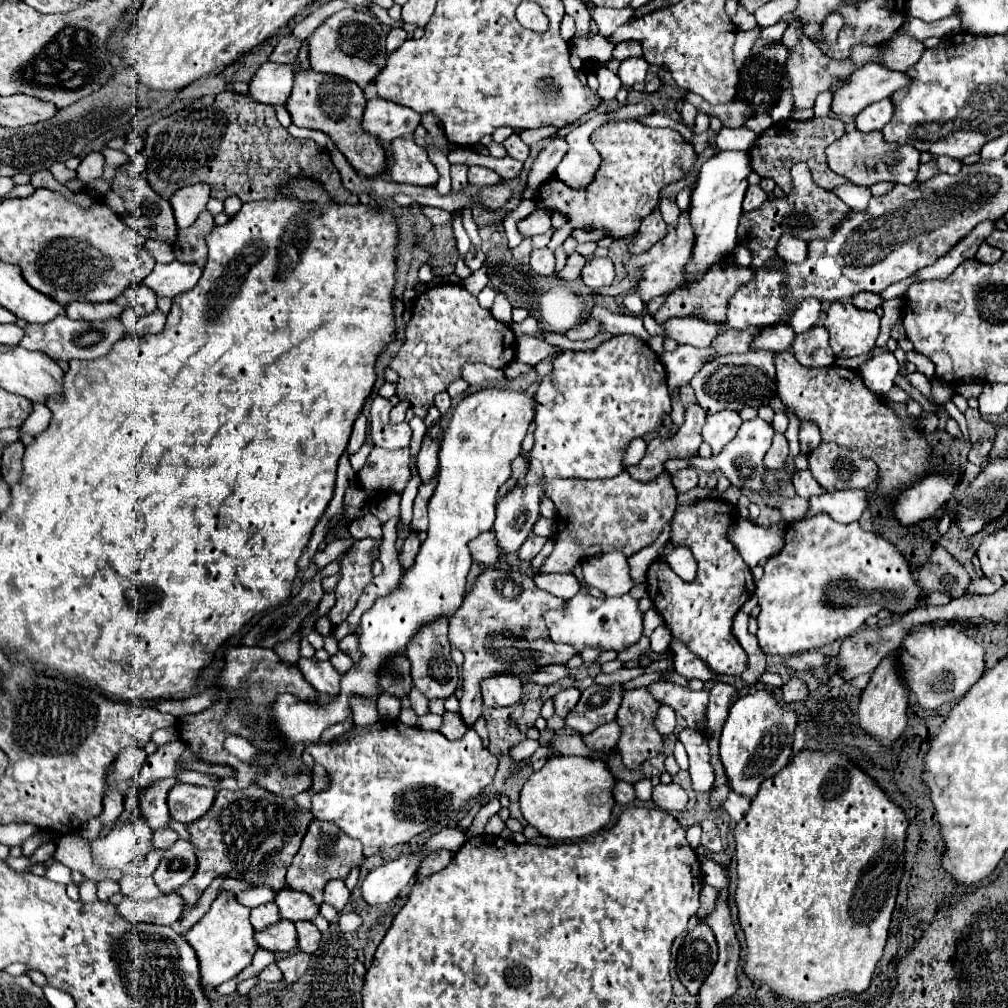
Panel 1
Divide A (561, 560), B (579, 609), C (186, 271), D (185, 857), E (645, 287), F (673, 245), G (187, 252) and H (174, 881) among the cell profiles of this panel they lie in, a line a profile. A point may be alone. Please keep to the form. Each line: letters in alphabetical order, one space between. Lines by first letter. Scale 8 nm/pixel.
A
B
C
D H
E F
G

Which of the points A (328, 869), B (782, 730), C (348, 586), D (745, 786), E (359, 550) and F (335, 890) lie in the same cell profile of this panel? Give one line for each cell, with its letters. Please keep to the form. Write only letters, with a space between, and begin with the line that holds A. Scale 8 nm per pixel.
A
B D
C E
F

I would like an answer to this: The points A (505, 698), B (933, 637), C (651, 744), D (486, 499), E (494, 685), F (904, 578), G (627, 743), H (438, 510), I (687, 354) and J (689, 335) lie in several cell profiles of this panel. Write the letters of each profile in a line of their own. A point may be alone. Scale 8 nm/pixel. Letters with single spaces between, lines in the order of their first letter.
A E
B
C G
D H
F
I
J

